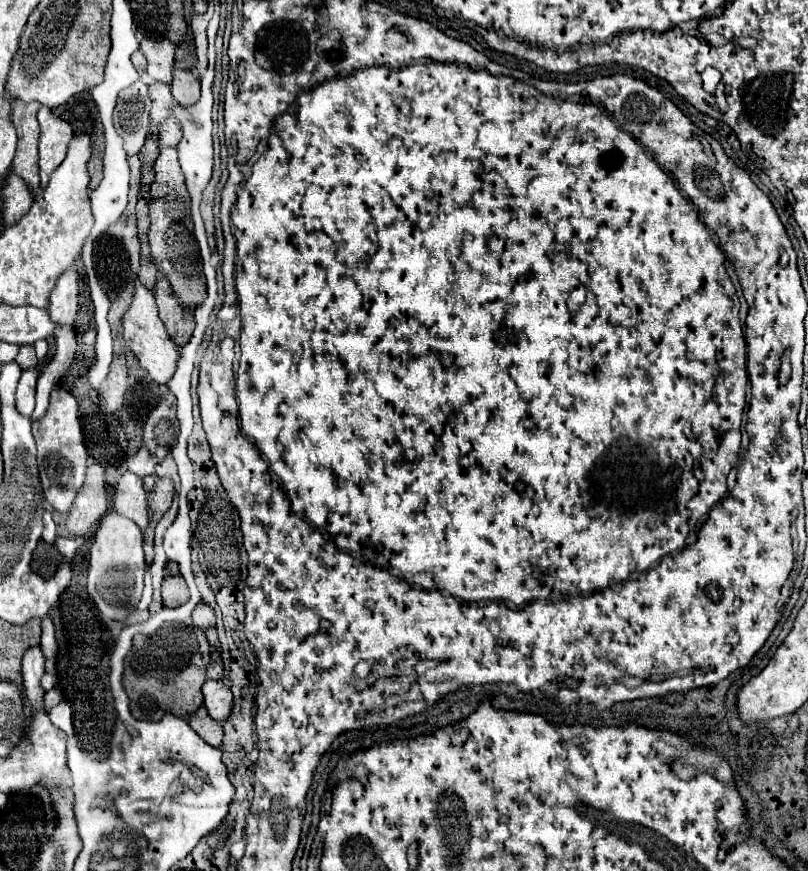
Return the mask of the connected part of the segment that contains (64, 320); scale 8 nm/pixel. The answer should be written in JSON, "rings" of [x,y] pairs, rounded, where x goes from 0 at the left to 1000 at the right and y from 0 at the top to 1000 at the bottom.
{"rings":[[[84,310],[74,317],[69,331],[64,333],[59,349],[62,367],[69,372],[84,372],[94,367],[97,361],[97,317],[92,310]]]}

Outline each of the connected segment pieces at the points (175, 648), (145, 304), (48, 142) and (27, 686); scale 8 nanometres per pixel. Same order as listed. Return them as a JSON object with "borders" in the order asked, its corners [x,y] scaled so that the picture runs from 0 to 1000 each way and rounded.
{"borders":[[[[208,719],[203,723],[196,721],[186,730],[166,730],[153,769],[153,790],[163,820],[173,827],[198,827],[208,815],[223,824],[243,817],[252,806],[250,785],[255,783],[257,760],[260,742],[255,728],[243,719]]],[[[176,326],[168,328],[163,349],[151,365],[151,386],[153,386],[153,393],[158,395],[158,400],[168,406],[173,420],[186,429],[186,434],[193,441],[205,441],[213,434],[213,429],[218,425],[218,416],[220,416],[220,402],[218,402],[218,395],[205,383],[205,377],[196,363],[196,351],[193,351],[191,338],[183,331],[178,331]]],[[[57,122],[47,126],[47,142],[50,142],[50,216],[57,216],[62,200],[79,186],[92,152],[84,140],[72,135]]],[[[40,742],[30,749],[27,755],[27,781],[30,781],[30,794],[37,804],[40,813],[54,813],[54,794],[50,790],[50,778],[54,774],[54,749],[50,742]]]]}

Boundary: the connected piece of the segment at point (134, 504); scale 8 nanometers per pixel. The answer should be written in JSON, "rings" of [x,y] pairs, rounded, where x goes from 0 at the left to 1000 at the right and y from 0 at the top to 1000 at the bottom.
{"rings":[[[156,542],[146,556],[144,556],[144,574],[141,586],[161,597],[166,597],[173,608],[183,604],[183,581],[181,581],[181,567],[176,560],[176,549]]]}

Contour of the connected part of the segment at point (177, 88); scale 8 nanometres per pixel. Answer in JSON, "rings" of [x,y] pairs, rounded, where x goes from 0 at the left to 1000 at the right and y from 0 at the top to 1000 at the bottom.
{"rings":[[[215,80],[215,92],[210,96],[213,110],[225,122],[238,122],[248,113],[248,92],[235,80]]]}

